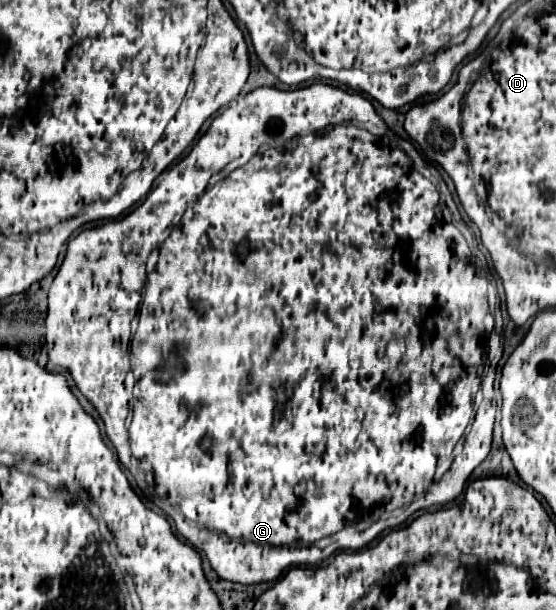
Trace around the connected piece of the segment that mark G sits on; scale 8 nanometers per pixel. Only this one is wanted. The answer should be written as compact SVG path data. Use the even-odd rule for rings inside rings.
M315 82L309 85L309 87L297 88L293 91L281 90L273 86L259 87L259 89L247 93L247 95L243 95L243 97L239 97L237 101L233 101L233 105L227 105L225 109L221 109L219 115L213 119L211 127L207 129L207 133L203 133L201 139L193 145L191 152L180 160L179 163L171 166L174 168L164 172L165 181L163 185L151 190L145 202L138 206L132 213L125 215L123 219L115 219L115 221L103 223L103 225L99 225L99 227L85 229L85 231L81 231L75 239L71 239L69 245L67 245L63 263L61 263L61 267L59 267L59 271L57 271L57 275L55 275L55 279L53 279L53 283L51 283L51 289L49 289L49 311L47 311L47 321L45 321L45 323L47 323L47 335L45 335L45 339L47 339L49 359L51 359L55 365L59 365L61 369L69 369L69 371L71 371L71 375L73 375L73 379L75 379L79 391L81 391L81 393L93 403L93 407L99 411L99 415L101 415L101 419L103 419L103 423L105 423L105 433L107 433L107 437L111 439L111 443L113 443L115 449L119 449L119 445L117 445L115 441L121 439L121 437L127 437L127 431L129 431L129 449L131 449L133 457L137 459L137 469L141 467L141 471L147 473L147 485L149 485L149 489L153 491L153 495L157 495L157 499L163 499L163 501L171 503L173 509L175 509L175 511L173 511L173 513L175 513L173 521L175 526L177 526L177 536L184 537L180 539L190 546L195 547L197 551L201 551L201 553L209 559L213 571L215 571L221 579L235 581L235 583L243 583L243 585L273 581L273 579L277 579L287 567L293 567L293 565L313 565L313 563L317 563L317 561L327 559L333 551L339 551L339 549L351 549L351 551L363 549L363 547L369 545L379 533L383 533L385 529L393 529L393 527L401 525L409 515L413 515L415 511L419 511L419 509L423 509L423 507L425 507L425 509L427 509L427 507L441 507L441 505L439 505L439 499L431 499L431 501L427 499L429 493L433 493L431 489L433 489L433 485L435 485L433 475L435 475L435 469L437 469L437 461L439 461L441 457L449 457L449 455L451 455L455 443L457 443L459 437L463 435L461 431L463 431L465 427L469 427L469 423L473 421L473 417L475 417L474 421L471 423L467 435L465 435L463 453L461 453L461 457L455 457L455 459L453 459L453 463L451 463L451 467L449 467L449 479L443 479L443 491L449 487L449 497L443 497L443 507L445 507L445 503L457 499L457 497L463 493L465 481L469 479L469 475L473 473L473 469L475 469L477 465L481 465L481 461L485 461L485 457L487 457L489 451L491 451L491 435L493 435L496 417L493 395L491 395L491 393L485 393L483 407L478 407L476 415L474 405L479 405L482 400L481 383L483 381L484 365L488 360L489 335L492 332L496 332L496 336L500 338L504 335L504 322L501 316L501 309L507 309L505 287L503 287L501 277L499 277L499 282L491 281L491 274L497 274L497 271L495 271L491 253L487 251L487 247L485 247L483 241L481 241L481 231L479 231L479 228L474 229L471 226L460 228L462 223L465 224L465 221L458 210L451 192L438 171L429 163L422 168L413 167L413 161L399 149L397 143L391 143L391 141L389 141L389 137L385 135L385 131L389 131L389 129L387 129L387 125L379 119L379 115L375 113L371 101L367 101L367 99L361 97L361 95L349 95L349 93L341 91L339 87L333 87L333 85L323 82ZM271 121L277 123L277 127L279 127L279 123L281 123L283 129L281 129L281 131L273 131L273 127L267 125L267 123L271 123ZM245 155L253 155L253 157L245 163L245 161L241 159L241 157L245 157ZM239 159L241 159L241 163L243 163L239 169L231 171L231 175L229 175L225 181L217 181L213 187L208 187L212 175L221 171L225 165L229 165L229 163L233 163L233 161L239 161ZM161 213L163 213L163 221L165 221L165 223L163 223L163 229L171 227L171 225L175 225L175 227L171 227L171 235L167 235L167 239L163 239L163 241L159 243L159 261L157 261L157 267L155 267L153 273L147 275L147 257L149 257L149 253L151 253L151 247L147 247L147 251L145 251L145 247L139 247L139 251L135 249L135 237L137 237L137 235L135 235L135 233L137 233L135 229L141 229L141 223L147 225L147 223L157 223L157 221L161 221L161 219L159 219ZM427 307L435 309L435 315L439 313L439 317L435 317L435 321L437 321L435 325L437 325L437 327L435 327L435 329L431 327L431 333L435 333L435 337L433 337L431 341L427 341L427 347L431 347L431 351L427 351L427 355L431 355L431 359L427 359L427 367L423 367L423 381L431 379L431 375L437 373L437 377L439 377L439 379L437 379L437 381L439 381L437 385L433 385L433 383L425 383L425 385L423 385L421 379L417 379L417 375L415 375L415 367L417 367L417 363L419 363L417 357L421 355L421 333L425 331L425 319L433 315L433 313L429 313ZM137 313L139 313L139 327L137 327L135 339L133 339L133 353L129 355L131 323L133 323L133 319L137 317ZM171 323L173 323L173 325L177 323L175 327L177 327L177 331L179 331L179 337L183 337L183 331L185 331L185 333L189 333L189 329L193 331L193 323L199 323L199 327L195 327L195 331L193 331L193 339L189 339L189 347L185 349L185 355L187 355L187 353L191 355L191 361L193 361L193 367L195 367L195 381L199 381L199 387L195 385L195 381L191 381L191 377L187 379L187 375L185 375L185 367L183 367L183 365L187 365L187 361L183 363L183 357L169 357L169 355L167 355L169 347L167 347L165 335L171 335ZM129 369L131 369L131 373L133 373L133 377L135 377L135 383L133 383L133 421L131 421L131 425L129 425L129 429L127 429L127 427L125 427L125 419L127 419L127 413L129 413L129 397L127 397L127 391L125 391L125 377L127 377ZM199 389L201 389L201 399L207 399L207 407L199 407L199 405L197 405L197 401L199 401L199 399L197 399L197 397L199 397ZM195 411L203 411L203 423L195 423L195 419L191 419L191 415L195 415Z

